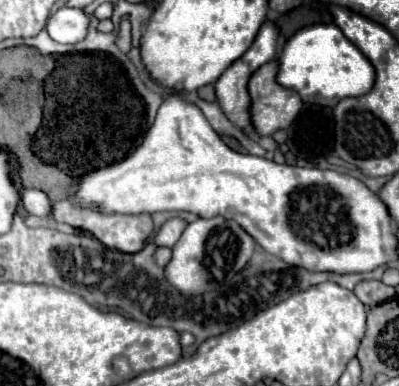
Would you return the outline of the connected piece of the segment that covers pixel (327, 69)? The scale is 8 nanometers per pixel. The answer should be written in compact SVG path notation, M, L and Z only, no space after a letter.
M312 25L286 41L278 55L276 83L296 91L304 103L334 107L340 99L368 93L374 85L374 67L354 43L342 37L336 25Z

